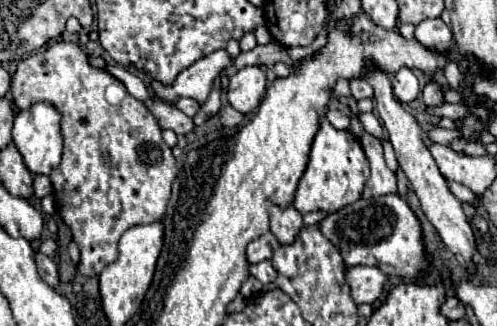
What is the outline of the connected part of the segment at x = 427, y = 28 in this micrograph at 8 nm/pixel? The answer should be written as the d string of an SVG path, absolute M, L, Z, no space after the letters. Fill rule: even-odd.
M426 18L416 26L416 40L432 50L446 50L452 42L452 30L442 22L442 18Z

